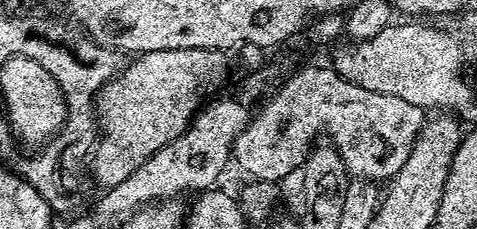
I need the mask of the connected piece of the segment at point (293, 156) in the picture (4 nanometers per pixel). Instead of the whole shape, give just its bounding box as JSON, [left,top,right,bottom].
[234,65,426,183]

